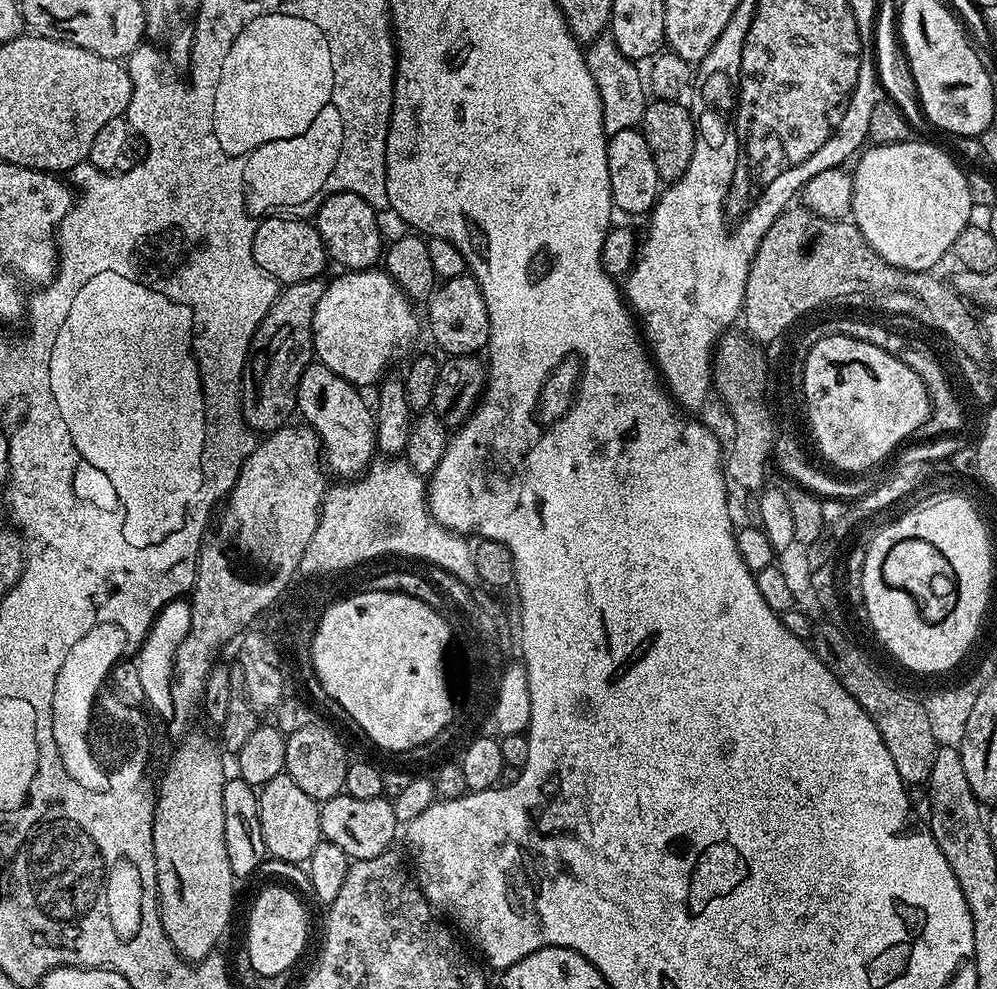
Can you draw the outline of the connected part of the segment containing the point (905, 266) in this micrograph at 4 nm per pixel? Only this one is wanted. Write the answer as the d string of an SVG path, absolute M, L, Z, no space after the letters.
M913 138L901 144L877 144L869 147L869 152L864 150L859 153L858 159L855 161L855 164L857 163L856 168L854 167L854 171L852 172L852 185L854 186L852 214L850 217L852 223L861 231L865 242L889 263L890 266L900 268L906 272L927 272L935 269L935 264L944 255L947 257L951 253L952 243L958 238L958 234L962 234L962 230L968 227L970 221L973 219L972 215L974 215L972 199L970 198L970 186L968 185L968 177L965 169L960 169L942 149L935 148L932 144L923 144L920 140L923 139Z

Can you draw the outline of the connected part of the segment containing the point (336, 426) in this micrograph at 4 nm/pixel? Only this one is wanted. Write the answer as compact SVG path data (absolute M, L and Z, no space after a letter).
M313 362L302 374L296 391L296 407L304 415L307 427L313 428L320 440L322 460L327 471L336 478L356 478L374 460L376 447L376 417L364 401L359 387L334 374L325 364Z

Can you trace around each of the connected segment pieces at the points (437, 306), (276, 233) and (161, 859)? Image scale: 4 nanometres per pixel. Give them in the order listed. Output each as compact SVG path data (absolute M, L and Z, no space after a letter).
M472 275L455 276L443 281L432 293L426 307L428 307L428 324L432 327L432 336L444 354L448 356L474 356L487 349L490 338L490 318L486 314L486 298L482 298L482 290Z
M270 216L267 220L261 220L254 234L252 253L260 269L270 274L281 286L317 279L324 263L330 260L315 223L290 216Z
M191 732L177 743L181 744L164 768L152 810L152 849L162 926L183 960L199 962L217 951L216 943L223 938L232 920L232 903L236 900L238 880L230 870L230 854L226 854L226 814L222 814L225 757L221 749L214 748L202 733Z

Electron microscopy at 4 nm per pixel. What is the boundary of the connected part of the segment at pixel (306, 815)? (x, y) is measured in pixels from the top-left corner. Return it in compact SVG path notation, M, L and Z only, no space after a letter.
M285 771L280 772L278 778L270 778L270 782L259 789L258 799L259 826L262 827L265 851L282 862L307 863L314 847L323 839L319 801L310 798L310 794L306 794L306 790L302 790Z

